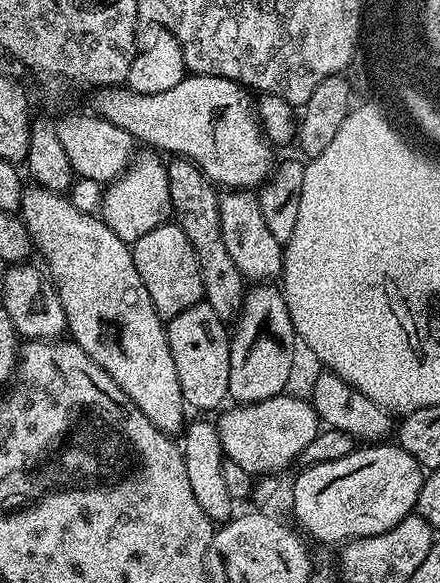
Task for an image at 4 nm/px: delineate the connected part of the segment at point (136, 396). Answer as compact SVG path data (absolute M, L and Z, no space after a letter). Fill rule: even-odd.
M26 187L19 215L33 239L34 249L49 263L47 272L57 289L59 302L63 302L65 326L72 343L80 346L83 354L91 357L113 379L115 386L119 386L119 390L147 414L158 430L180 433L187 424L187 405L179 386L179 374L175 374L175 358L171 358L166 325L151 302L151 294L147 294L147 286L143 286L143 278L139 278L139 270L135 270L132 247L119 238L100 215L79 210L68 195L46 188Z

